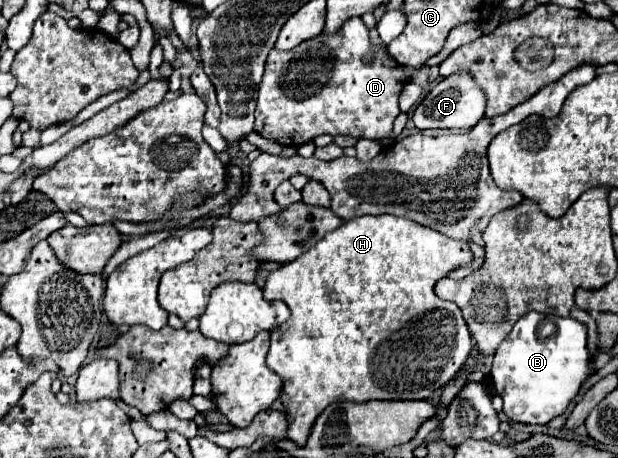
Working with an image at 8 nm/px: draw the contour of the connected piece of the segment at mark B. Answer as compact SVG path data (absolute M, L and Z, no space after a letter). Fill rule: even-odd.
M530 311L518 319L494 353L492 381L496 393L504 399L504 413L510 421L548 423L566 411L588 377L586 325L572 317L558 317Z

